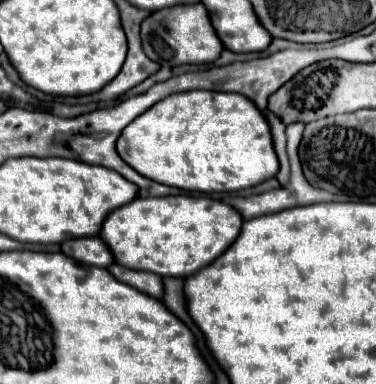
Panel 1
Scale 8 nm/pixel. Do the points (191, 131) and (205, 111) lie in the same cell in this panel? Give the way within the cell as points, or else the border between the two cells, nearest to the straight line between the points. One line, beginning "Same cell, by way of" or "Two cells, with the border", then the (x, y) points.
Same cell, by way of (199, 121)

